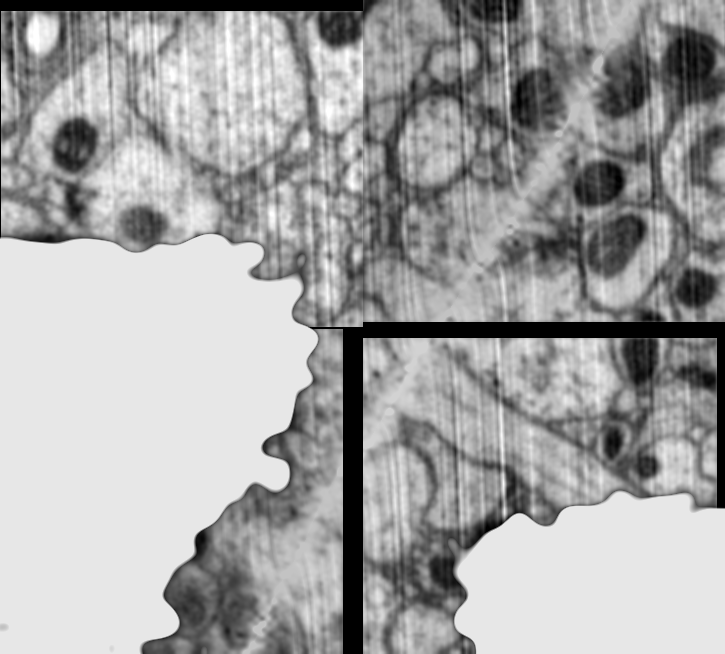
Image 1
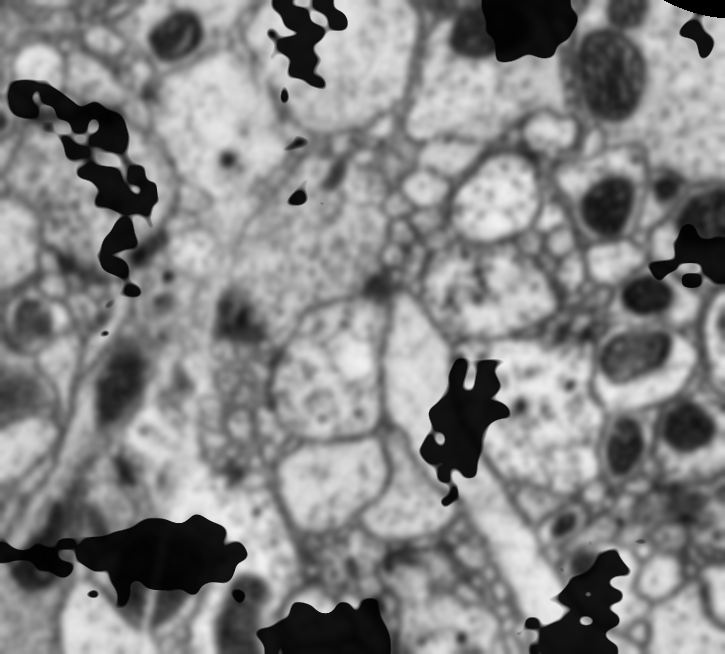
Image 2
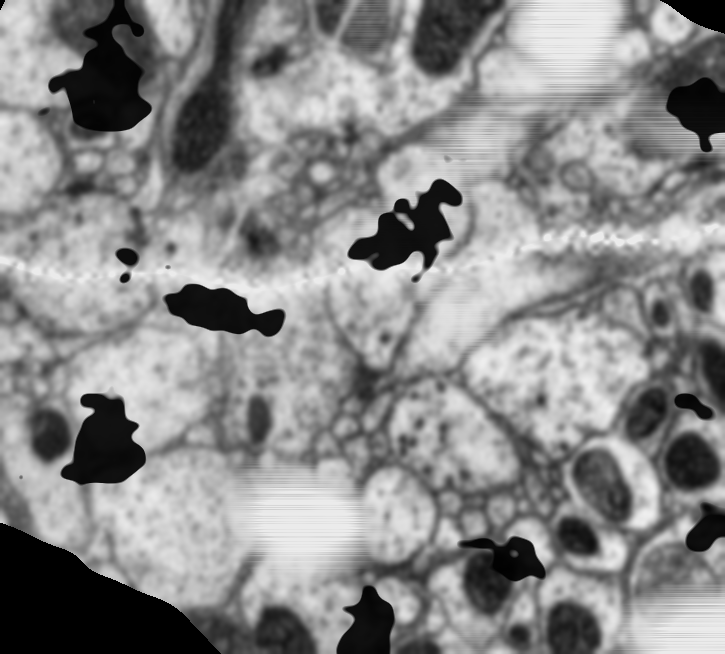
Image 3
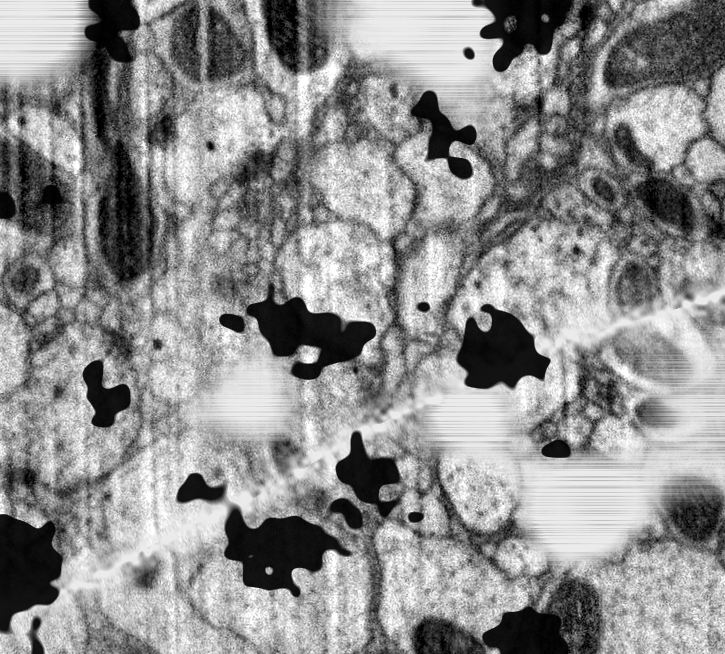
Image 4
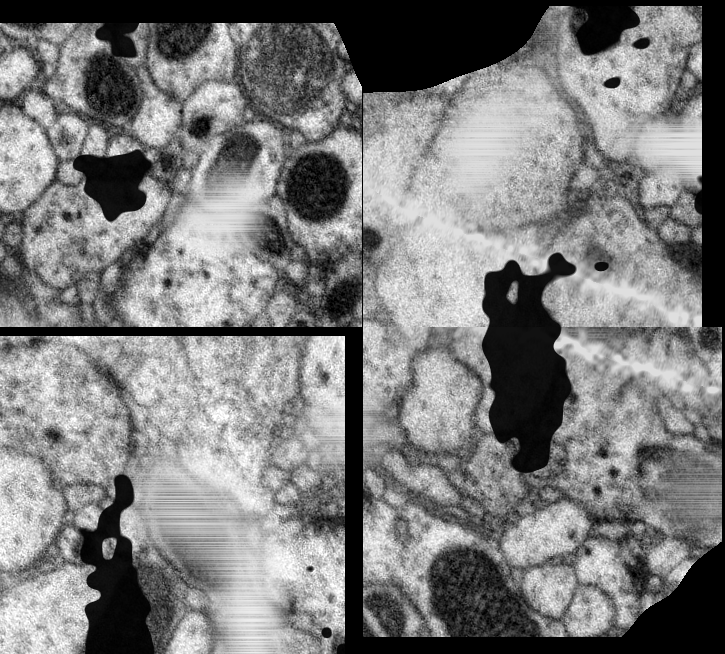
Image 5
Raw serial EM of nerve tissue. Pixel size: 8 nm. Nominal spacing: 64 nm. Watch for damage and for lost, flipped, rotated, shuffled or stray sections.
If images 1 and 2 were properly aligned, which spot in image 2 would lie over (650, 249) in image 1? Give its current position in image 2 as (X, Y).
(661, 377)

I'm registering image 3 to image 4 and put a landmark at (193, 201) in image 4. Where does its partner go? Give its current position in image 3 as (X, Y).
(270, 139)

